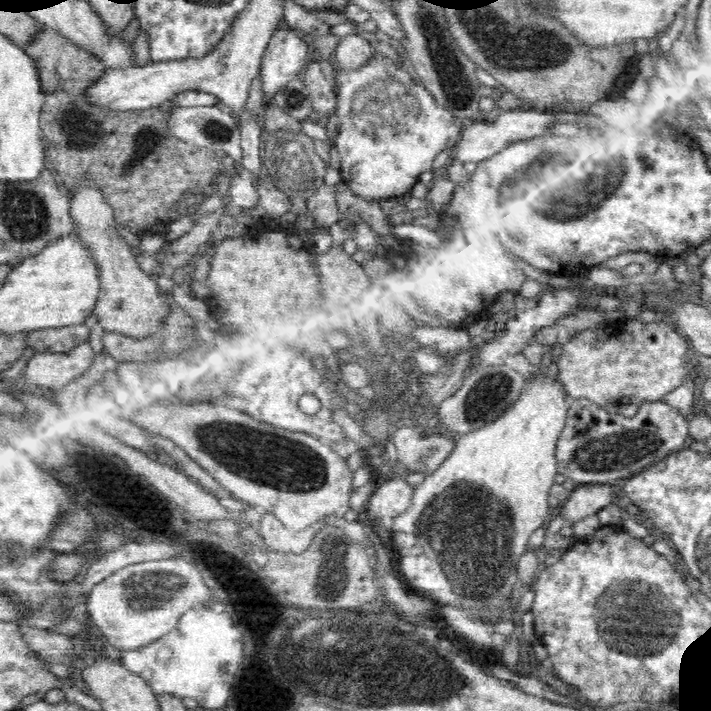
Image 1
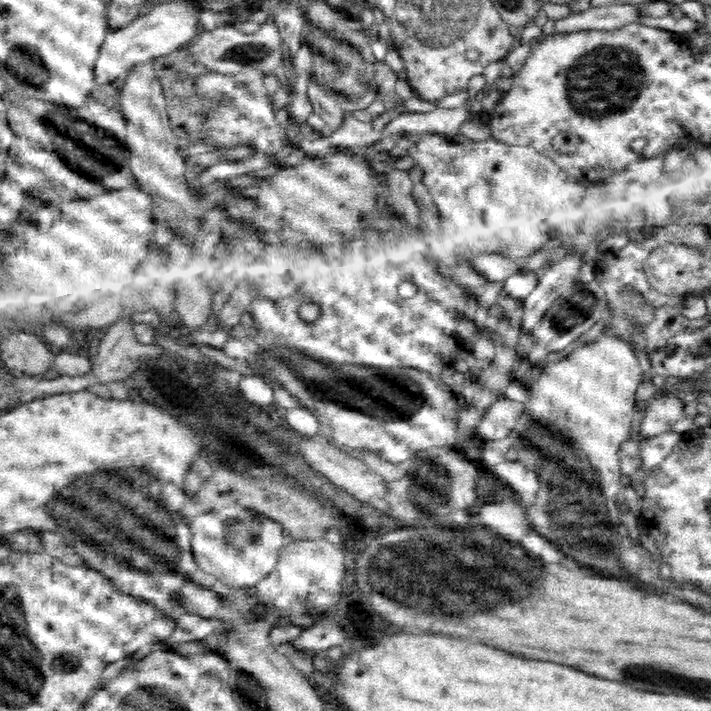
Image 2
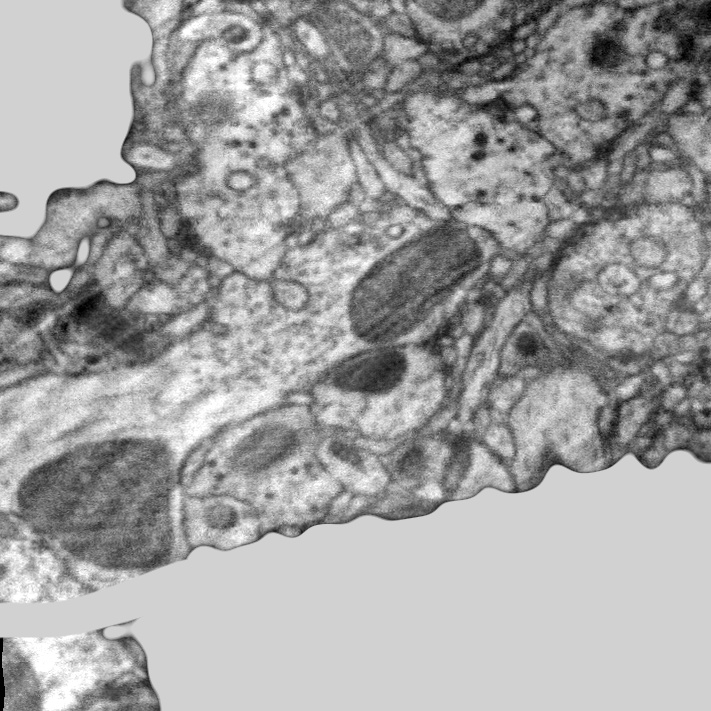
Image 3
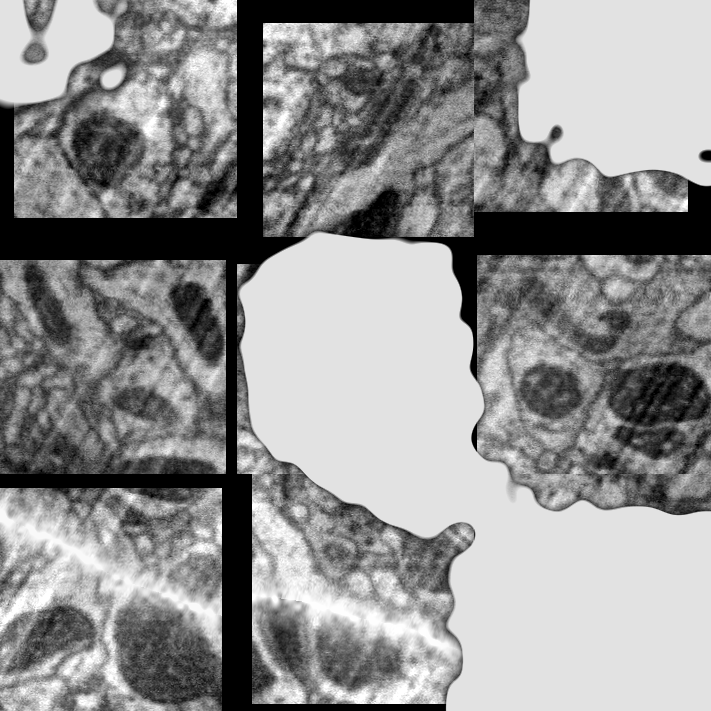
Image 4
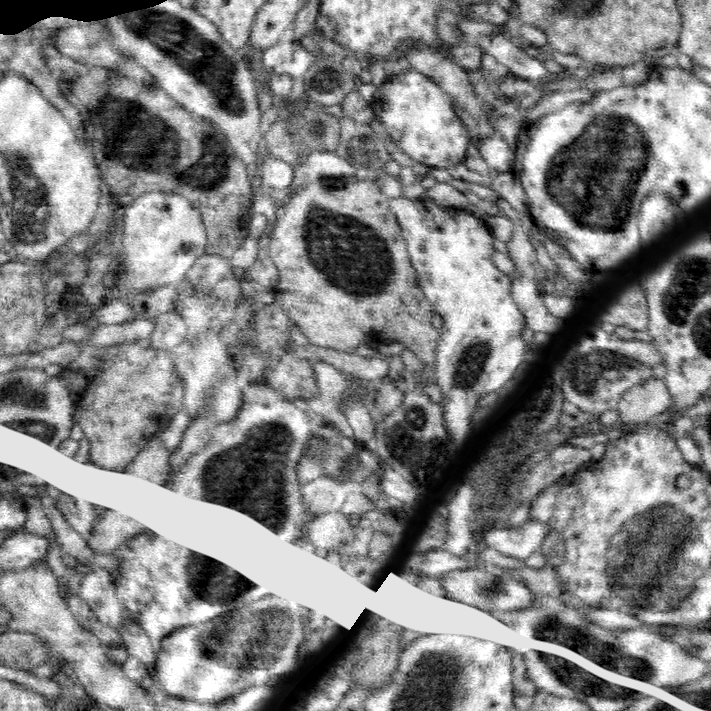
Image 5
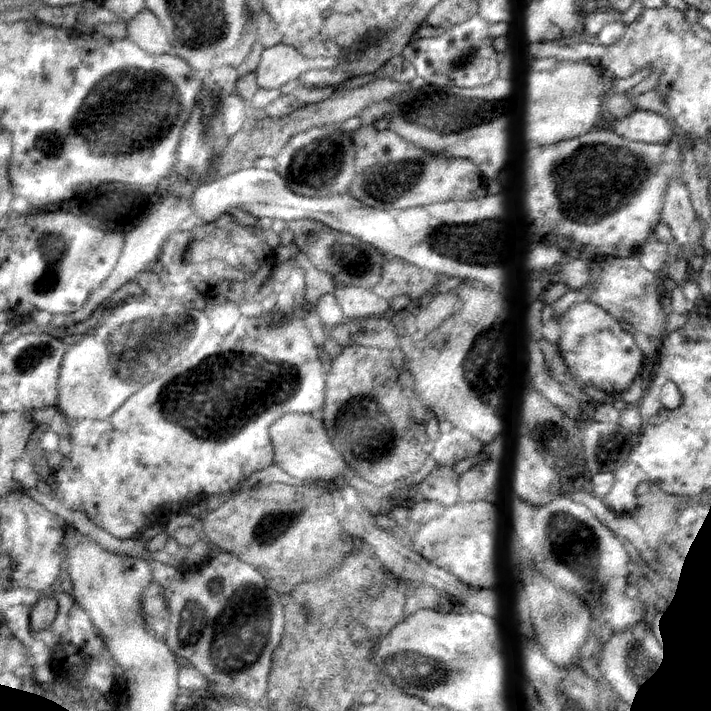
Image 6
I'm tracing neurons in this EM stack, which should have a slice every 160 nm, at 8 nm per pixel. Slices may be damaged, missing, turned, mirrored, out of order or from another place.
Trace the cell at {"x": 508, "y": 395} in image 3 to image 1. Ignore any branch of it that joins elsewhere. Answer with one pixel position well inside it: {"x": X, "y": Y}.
{"x": 393, "y": 496}

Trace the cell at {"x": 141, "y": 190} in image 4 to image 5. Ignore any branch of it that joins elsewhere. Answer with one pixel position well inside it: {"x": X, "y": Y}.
{"x": 580, "y": 178}

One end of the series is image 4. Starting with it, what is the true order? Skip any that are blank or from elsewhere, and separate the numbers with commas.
4, 6, 5, 1, 2, 3

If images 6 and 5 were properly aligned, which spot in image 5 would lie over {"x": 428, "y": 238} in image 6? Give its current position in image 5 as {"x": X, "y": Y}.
{"x": 461, "y": 392}

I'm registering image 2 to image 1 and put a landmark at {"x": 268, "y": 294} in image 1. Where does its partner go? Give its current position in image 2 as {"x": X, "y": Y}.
{"x": 337, "y": 209}

